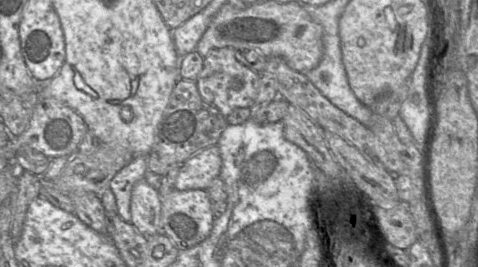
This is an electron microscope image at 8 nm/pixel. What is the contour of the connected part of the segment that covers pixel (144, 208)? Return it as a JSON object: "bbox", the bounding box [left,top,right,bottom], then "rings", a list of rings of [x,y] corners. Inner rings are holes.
{"bbox":[131,179,162,235],"rings":[[[144,179],[138,181],[132,189],[131,224],[143,235],[162,233],[161,199],[158,190]]]}

